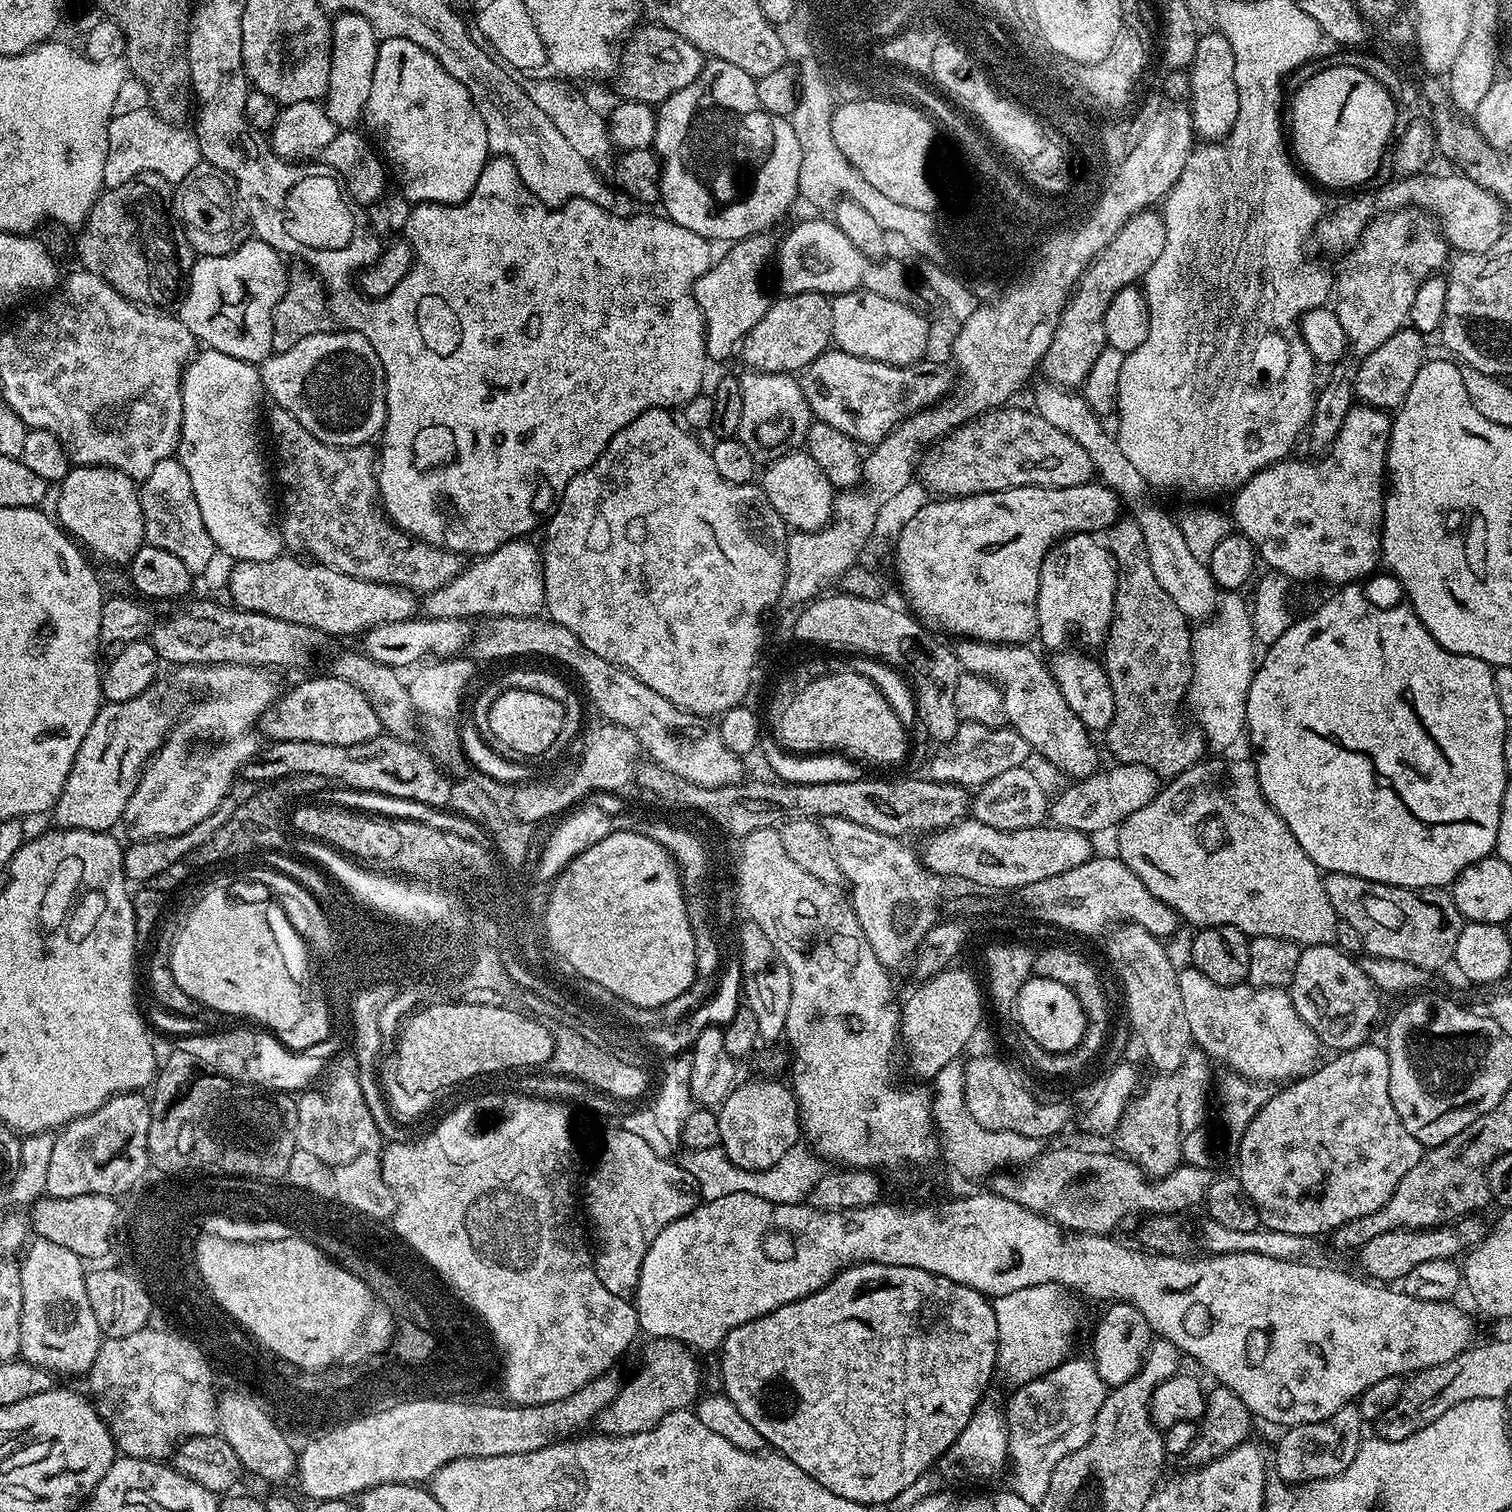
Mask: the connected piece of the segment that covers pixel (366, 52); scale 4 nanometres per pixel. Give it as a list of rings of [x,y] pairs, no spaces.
[[[342,12],[332,20],[332,57],[326,107],[337,129],[355,129],[356,123],[365,119],[379,49],[376,28],[363,12]]]

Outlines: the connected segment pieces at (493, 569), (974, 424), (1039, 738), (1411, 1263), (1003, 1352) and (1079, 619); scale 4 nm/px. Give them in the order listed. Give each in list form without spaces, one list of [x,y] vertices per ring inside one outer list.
[[[517,538],[498,546],[489,556],[481,556],[475,562],[465,567],[449,584],[444,584],[438,590],[427,593],[422,600],[422,612],[427,619],[468,620],[472,616],[491,618],[494,616],[530,616],[539,617],[545,611],[544,606],[544,562],[539,547],[531,544],[531,539]]]
[[[1001,406],[985,412],[960,427],[952,429],[923,453],[918,476],[930,491],[940,498],[976,496],[979,492],[1001,492],[1007,488],[1042,486],[1065,488],[1087,484],[1093,479],[1094,465],[1090,454],[1062,434],[1058,426],[1050,426],[1039,412]]]
[[[984,640],[959,641],[954,651],[965,673],[984,676],[1000,688],[1005,703],[1007,727],[1017,731],[1029,744],[1031,751],[1041,752],[1060,772],[1065,772],[1073,781],[1094,775],[1101,767],[1100,756],[1092,745],[1093,737],[1088,728],[1066,706],[1062,690],[1052,677],[1051,667],[1028,644],[988,644]]]
[[[1469,1214],[1455,1221],[1451,1226],[1399,1228],[1390,1230],[1386,1234],[1378,1234],[1378,1238],[1370,1238],[1370,1242],[1366,1242],[1358,1250],[1360,1264],[1364,1267],[1363,1275],[1376,1282],[1400,1282],[1406,1274],[1410,1274],[1410,1270],[1414,1270],[1414,1266],[1419,1266],[1421,1262],[1451,1260],[1459,1257],[1485,1238],[1486,1226],[1484,1230],[1484,1224],[1480,1219],[1479,1215]]]
[[[1039,1284],[993,1299],[998,1338],[997,1371],[1014,1382],[1013,1385],[1032,1381],[1069,1357],[1074,1316],[1064,1295],[1065,1291],[1059,1285]]]
[[[1078,532],[1065,536],[1063,540],[1052,545],[1044,556],[1040,571],[1038,586],[1038,602],[1036,603],[1036,622],[1038,625],[1038,640],[1048,647],[1048,650],[1060,650],[1069,643],[1068,640],[1077,632],[1088,644],[1103,645],[1108,635],[1108,624],[1112,621],[1114,598],[1116,597],[1116,566],[1112,553],[1103,543],[1100,544],[1095,535]]]

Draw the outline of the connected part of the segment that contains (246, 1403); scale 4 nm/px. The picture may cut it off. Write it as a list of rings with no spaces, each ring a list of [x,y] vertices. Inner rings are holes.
[[[228,1392],[219,1397],[216,1401],[216,1426],[219,1435],[224,1437],[230,1446],[234,1446],[234,1454],[238,1454],[241,1469],[245,1473],[253,1472],[256,1476],[261,1476],[264,1480],[288,1480],[293,1479],[298,1468],[298,1452],[292,1449],[290,1441],[284,1437],[284,1432],[264,1413],[264,1408],[252,1396],[247,1396],[244,1392]]]

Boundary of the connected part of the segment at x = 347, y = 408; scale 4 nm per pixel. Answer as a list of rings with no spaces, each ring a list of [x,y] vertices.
[[[341,330],[337,336],[329,335],[328,349],[325,350],[324,356],[320,356],[312,364],[312,369],[308,372],[308,381],[304,384],[304,363],[308,360],[308,352],[304,346],[296,346],[287,353],[288,357],[273,354],[259,365],[260,380],[264,383],[264,391],[269,397],[276,399],[275,407],[277,409],[292,408],[298,396],[294,392],[300,392],[304,388],[304,392],[308,395],[308,404],[316,411],[316,424],[314,423],[314,431],[316,437],[322,442],[333,444],[339,448],[359,448],[360,445],[369,443],[368,439],[362,438],[364,432],[364,424],[366,424],[366,410],[368,410],[368,398],[366,398],[366,366],[374,366],[374,346],[370,346],[370,342],[362,334]]]

